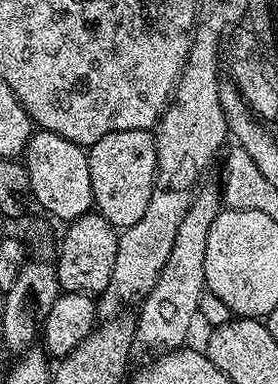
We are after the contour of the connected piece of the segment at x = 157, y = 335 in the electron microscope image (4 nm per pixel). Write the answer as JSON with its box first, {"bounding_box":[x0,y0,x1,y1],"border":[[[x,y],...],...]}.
{"bounding_box":[133,185,223,352],"border":[[[202,185],[200,189],[196,191],[193,195],[193,202],[187,208],[187,212],[183,216],[183,220],[179,220],[179,233],[175,236],[175,246],[171,248],[171,254],[167,256],[167,262],[163,264],[163,272],[159,272],[159,280],[155,284],[155,288],[151,288],[151,292],[145,295],[143,301],[140,303],[141,311],[135,314],[137,319],[137,330],[133,334],[133,341],[135,343],[136,349],[140,350],[157,350],[153,352],[168,352],[170,350],[176,350],[178,348],[184,347],[186,345],[185,337],[189,334],[189,329],[193,326],[193,318],[195,322],[195,315],[197,314],[197,309],[199,308],[199,300],[202,294],[206,293],[207,287],[205,285],[205,253],[207,252],[207,232],[211,232],[211,224],[215,220],[215,216],[220,214],[223,209],[223,203],[221,200],[220,189],[216,185],[205,186]]]}

